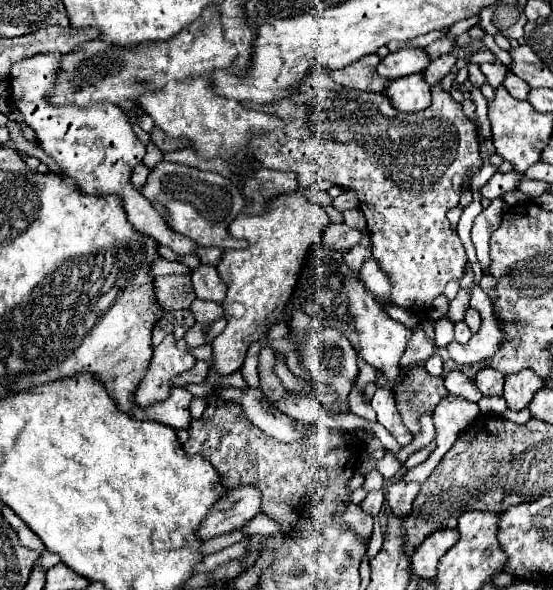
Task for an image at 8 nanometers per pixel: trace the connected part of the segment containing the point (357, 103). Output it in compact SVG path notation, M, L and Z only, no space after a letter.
M317 68L305 76L295 92L281 100L259 106L243 102L247 108L279 116L285 122L283 130L259 136L251 142L261 166L295 172L299 176L299 186L313 186L319 180L331 180L341 188L357 192L361 202L359 208L365 214L371 236L373 258L381 264L381 270L389 274L393 286L393 304L417 312L421 318L425 318L431 310L433 300L443 292L447 280L463 276L467 264L465 248L457 232L451 230L445 214L459 204L467 172L477 174L483 166L477 144L477 128L463 114L461 104L453 100L451 94L443 92L439 84L433 86L431 94L433 102L429 108L419 112L399 112L391 106L387 96L379 92L341 88L329 78L327 70Z

